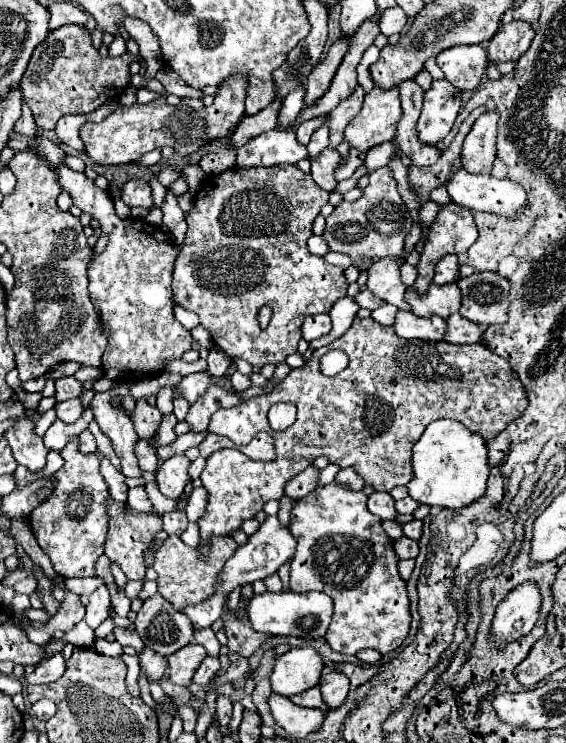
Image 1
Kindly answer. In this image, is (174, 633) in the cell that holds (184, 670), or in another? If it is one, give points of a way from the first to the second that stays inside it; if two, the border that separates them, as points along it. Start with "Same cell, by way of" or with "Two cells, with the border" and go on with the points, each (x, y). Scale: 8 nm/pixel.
Two cells, with the border (168, 657), (174, 654), (174, 652), (178, 652), (180, 648), (183, 648), (184, 646), (187, 646), (191, 643), (195, 643)

